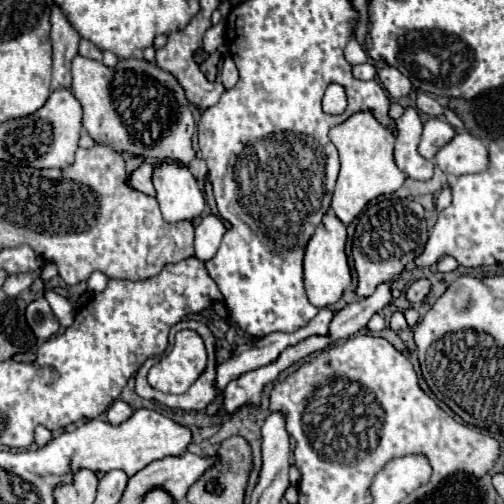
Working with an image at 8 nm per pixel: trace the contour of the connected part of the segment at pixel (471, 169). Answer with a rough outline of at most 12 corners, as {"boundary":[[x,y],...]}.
{"boundary":[[458,132],[436,152],[444,174],[474,174],[488,166],[488,150]]}

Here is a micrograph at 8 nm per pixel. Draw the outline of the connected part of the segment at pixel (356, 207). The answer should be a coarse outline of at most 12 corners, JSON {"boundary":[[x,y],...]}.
{"boundary":[[368,112],[334,126],[332,210],[350,224],[396,192],[394,132]]}

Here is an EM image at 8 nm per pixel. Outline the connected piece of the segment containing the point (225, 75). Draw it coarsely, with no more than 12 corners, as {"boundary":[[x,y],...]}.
{"boundary":[[232,57],[224,58],[221,80],[226,90],[238,82]]}

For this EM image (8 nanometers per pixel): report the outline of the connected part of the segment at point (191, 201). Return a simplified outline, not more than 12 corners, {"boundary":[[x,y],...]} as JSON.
{"boundary":[[160,162],[152,184],[164,220],[194,220],[204,194],[184,164]]}

